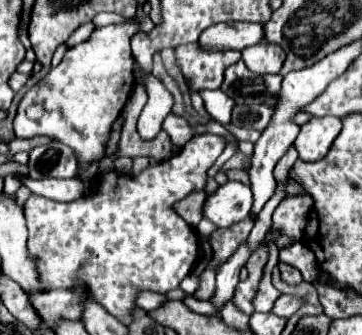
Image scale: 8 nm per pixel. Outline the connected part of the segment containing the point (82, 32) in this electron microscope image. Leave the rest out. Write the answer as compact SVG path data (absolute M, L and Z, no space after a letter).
M87 22L81 25L73 32L73 34L69 37L65 44L68 47L73 47L79 43L82 43L83 41L86 41L87 39L89 39L94 28L95 26L92 22Z

